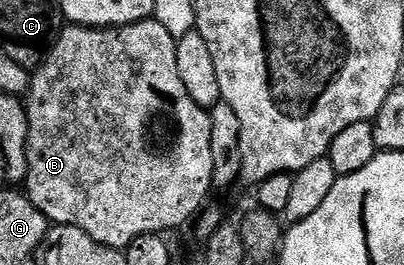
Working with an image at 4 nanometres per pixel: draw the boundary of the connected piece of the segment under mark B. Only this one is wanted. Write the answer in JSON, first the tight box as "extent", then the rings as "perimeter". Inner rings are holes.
{"extent":[24,18,215,249],"perimeter":[[[156,18],[144,19],[142,23],[132,23],[126,27],[78,27],[69,25],[62,30],[56,43],[49,49],[48,58],[31,75],[27,96],[29,109],[29,145],[27,161],[29,176],[25,178],[24,190],[34,205],[48,217],[50,224],[83,229],[95,241],[108,247],[127,249],[135,237],[170,233],[184,223],[192,224],[202,214],[209,194],[215,191],[213,174],[215,157],[211,151],[211,117],[209,111],[200,107],[187,91],[187,85],[179,75],[177,64],[177,39]]]}

